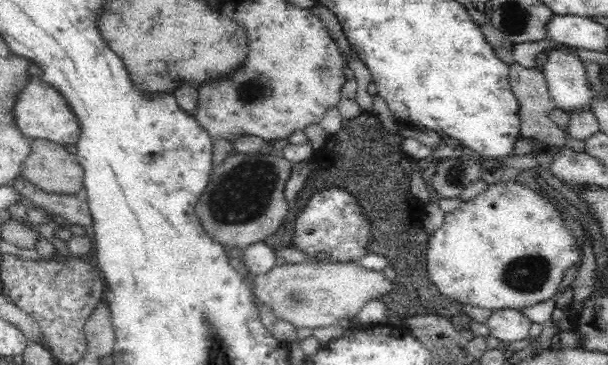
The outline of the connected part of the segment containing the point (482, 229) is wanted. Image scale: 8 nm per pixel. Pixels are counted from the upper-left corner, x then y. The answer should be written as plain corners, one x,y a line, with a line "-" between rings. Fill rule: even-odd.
508,181
508,183
492,183
478,197
474,197
474,199
470,199
469,201
462,201
457,209
445,213
442,226
429,239
428,255
426,255
426,259
428,259
428,273
430,273
430,279
438,287
439,292
444,297
450,297
450,299
458,301
462,305
470,304
492,311
497,309
520,310
523,307
530,307
531,305
536,305
536,303
555,297
557,295
556,287
562,283
566,269
582,263
580,245
576,243
576,237
572,235
572,231
566,227
562,213
552,205
552,201
546,195
540,195
538,191
534,191
530,187
524,187
520,183
514,183
514,181

